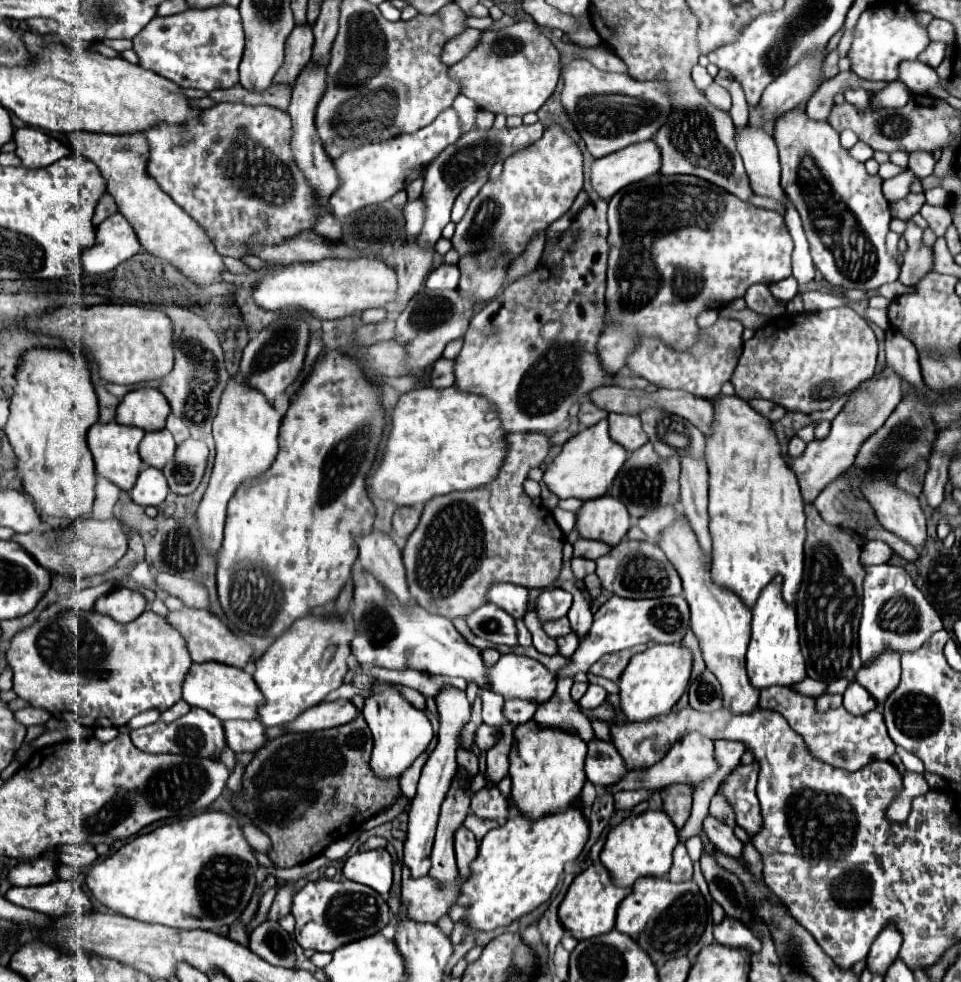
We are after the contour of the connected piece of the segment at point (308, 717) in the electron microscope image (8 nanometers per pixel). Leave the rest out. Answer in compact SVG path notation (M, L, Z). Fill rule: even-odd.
M338 699L338 701L322 701L310 709L306 709L304 713L300 713L300 717L296 717L296 721L288 723L286 729L292 733L308 733L308 731L320 731L320 729L330 729L330 727L338 727L344 725L348 721L352 721L356 715L360 715L358 707L348 701L348 699Z

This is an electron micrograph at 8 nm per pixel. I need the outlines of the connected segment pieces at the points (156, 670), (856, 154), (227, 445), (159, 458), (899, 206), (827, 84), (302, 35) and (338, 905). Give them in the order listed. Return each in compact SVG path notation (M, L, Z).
M62 611L52 619L38 619L18 631L6 651L8 667L14 673L14 691L32 707L50 711L54 717L76 719L86 727L122 727L134 715L156 707L164 711L182 699L182 683L192 665L184 637L154 611L122 625L96 611Z
M858 141L852 149L850 149L850 155L854 157L854 159L858 159L858 161L866 161L866 159L870 159L872 157L872 149L868 145L866 145L864 142Z
M230 379L224 395L220 397L218 413L214 417L214 441L216 441L216 459L210 475L208 489L198 507L198 527L204 539L204 545L210 553L216 553L222 545L222 531L226 519L226 505L234 495L236 487L250 479L262 475L274 461L278 453L278 429L282 415L268 403L262 393L256 389L248 389L248 385L240 385L238 379Z
M168 429L146 433L138 447L142 461L156 469L164 469L164 465L174 457L174 451L176 443L172 439L172 433L168 433Z
M910 193L908 197L900 199L900 201L894 201L890 203L890 211L892 211L892 217L898 217L898 219L904 219L908 221L912 215L916 215L920 211L920 207L924 205L924 195L914 195Z
M840 71L836 77L826 79L818 91L812 95L812 99L806 103L806 113L810 119L816 121L828 121L828 111L832 111L834 105L834 97L838 93L846 93L846 83L850 89L866 89L866 91L880 91L886 83L874 83L874 81L866 81L856 77L856 73L852 71Z
M296 25L292 33L288 35L286 41L286 51L284 51L284 63L278 69L274 83L286 83L292 85L298 73L304 69L304 65L312 57L312 45L314 45L314 35L312 35L312 25Z
M316 879L308 881L292 903L292 915L296 919L294 937L304 949L334 953L338 947L374 935L390 923L390 909L386 901L374 889L348 881L348 879Z

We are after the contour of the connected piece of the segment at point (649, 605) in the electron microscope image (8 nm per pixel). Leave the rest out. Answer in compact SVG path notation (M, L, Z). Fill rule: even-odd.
M610 597L596 613L594 625L588 637L580 643L576 653L572 655L572 663L564 667L558 677L574 677L578 671L588 671L602 655L616 653L640 643L656 641L656 643L680 643L690 621L690 609L684 597L660 597L660 599L624 599ZM654 611L654 619L652 619Z

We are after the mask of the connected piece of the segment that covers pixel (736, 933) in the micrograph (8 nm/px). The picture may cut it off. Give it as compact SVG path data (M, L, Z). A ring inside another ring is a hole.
M724 915L722 923L714 927L714 939L722 945L734 948L747 948L758 953L762 948L760 940L753 935L746 925L740 925L740 921L732 921L732 917Z

